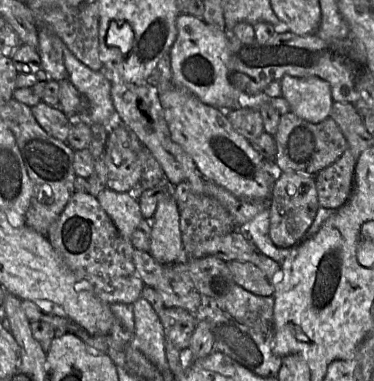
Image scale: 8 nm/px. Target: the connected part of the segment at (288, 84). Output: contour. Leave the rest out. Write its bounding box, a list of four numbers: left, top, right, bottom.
[280,75,334,123]

